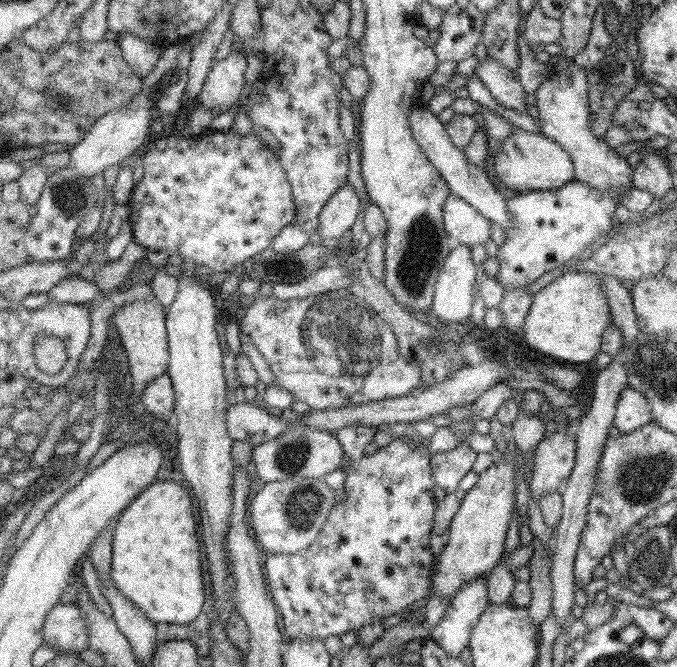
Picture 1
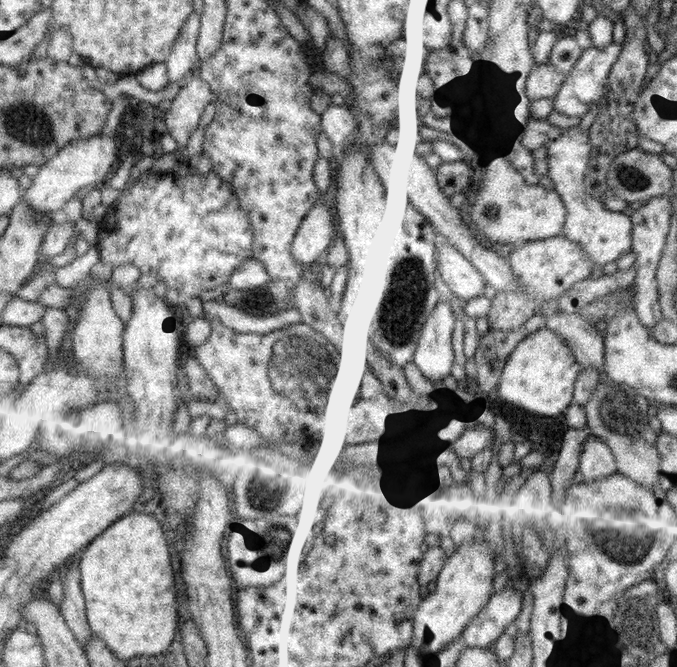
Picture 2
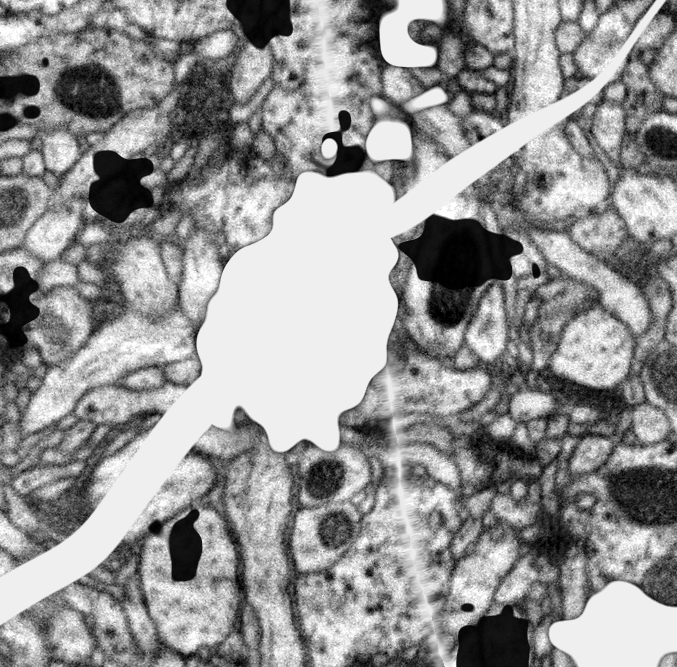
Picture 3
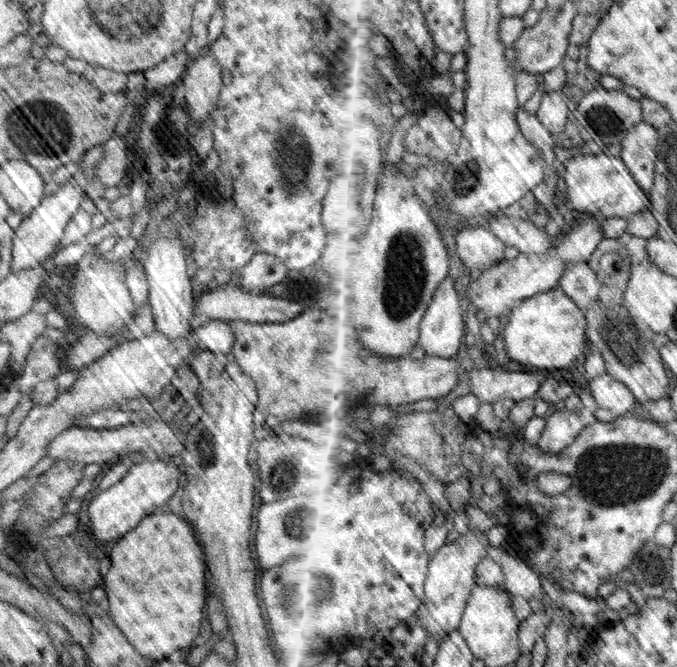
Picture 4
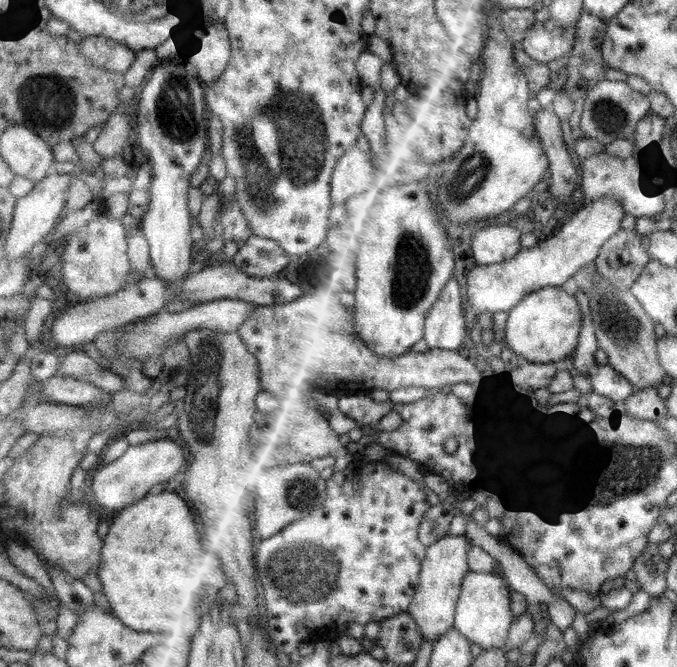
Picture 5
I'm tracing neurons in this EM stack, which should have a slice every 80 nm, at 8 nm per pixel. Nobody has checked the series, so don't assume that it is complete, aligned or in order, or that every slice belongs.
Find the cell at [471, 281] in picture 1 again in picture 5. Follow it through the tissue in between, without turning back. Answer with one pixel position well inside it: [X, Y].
[444, 327]

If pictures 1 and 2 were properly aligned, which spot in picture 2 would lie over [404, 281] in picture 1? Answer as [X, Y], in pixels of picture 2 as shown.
[390, 325]

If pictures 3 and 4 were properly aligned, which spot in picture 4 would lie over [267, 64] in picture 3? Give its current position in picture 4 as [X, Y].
[221, 92]

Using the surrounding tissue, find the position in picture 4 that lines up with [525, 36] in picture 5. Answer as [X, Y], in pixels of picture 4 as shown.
[509, 44]

